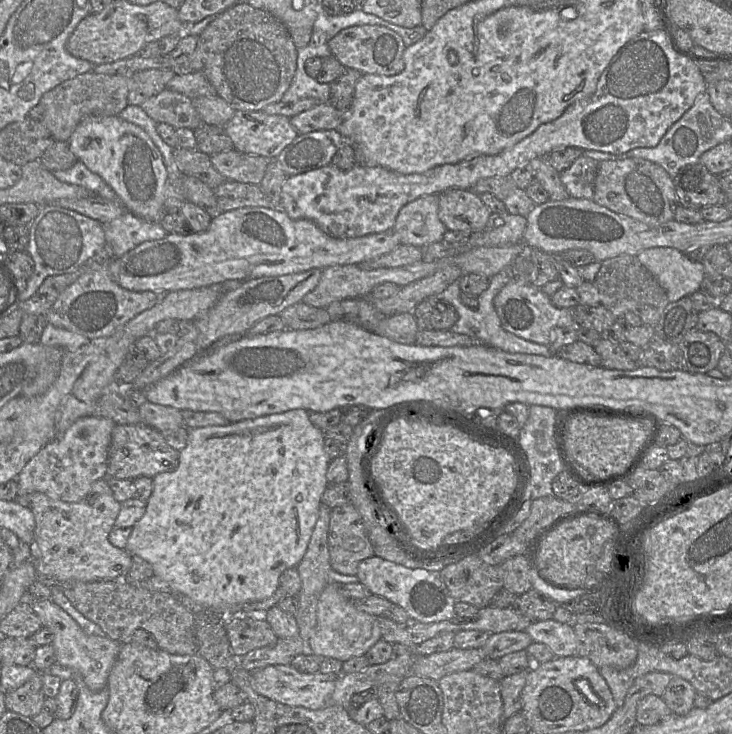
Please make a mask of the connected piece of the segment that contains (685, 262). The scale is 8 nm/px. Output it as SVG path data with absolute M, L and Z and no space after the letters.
M649 248L636 257L665 290L669 302L676 302L698 291L705 277L702 262L690 260L675 248Z

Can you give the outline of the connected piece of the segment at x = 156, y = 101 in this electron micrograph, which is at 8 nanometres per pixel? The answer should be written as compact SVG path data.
M167 88L144 101L140 107L156 123L166 123L175 129L195 130L202 124L192 99Z

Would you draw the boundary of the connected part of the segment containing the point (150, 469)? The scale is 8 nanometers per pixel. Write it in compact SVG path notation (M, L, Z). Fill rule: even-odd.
M143 424L116 425L113 428L107 477L128 480L139 477L154 478L160 473L172 471L178 462L179 452L165 441L161 432Z

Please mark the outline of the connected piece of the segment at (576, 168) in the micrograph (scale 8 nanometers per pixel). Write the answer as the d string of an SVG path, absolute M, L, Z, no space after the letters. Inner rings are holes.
M582 154L568 169L560 172L560 180L570 197L593 199L598 165L596 160Z

